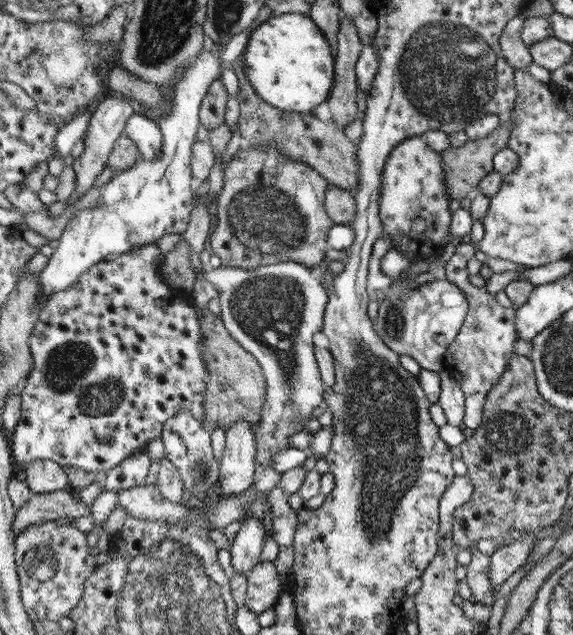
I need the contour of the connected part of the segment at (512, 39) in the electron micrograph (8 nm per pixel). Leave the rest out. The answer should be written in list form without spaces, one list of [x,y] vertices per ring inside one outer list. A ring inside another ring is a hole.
[[[514,17],[506,25],[501,37],[501,47],[505,52],[505,57],[515,69],[528,68],[532,63],[532,56],[528,47],[521,41],[521,30],[525,19]]]

